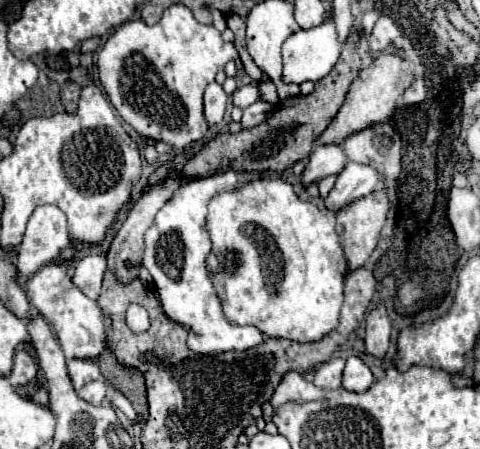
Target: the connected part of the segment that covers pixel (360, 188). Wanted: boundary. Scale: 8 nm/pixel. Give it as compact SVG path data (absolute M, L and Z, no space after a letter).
M350 161L338 175L338 181L324 203L328 209L338 211L350 201L370 195L374 189L378 189L382 181L384 181L384 175L378 169L366 167L364 163Z

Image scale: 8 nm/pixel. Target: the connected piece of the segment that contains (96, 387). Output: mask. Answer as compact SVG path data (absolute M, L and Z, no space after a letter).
M92 381L88 385L84 385L80 391L78 391L78 397L92 403L92 405L100 405L102 399L106 397L106 385L104 381Z

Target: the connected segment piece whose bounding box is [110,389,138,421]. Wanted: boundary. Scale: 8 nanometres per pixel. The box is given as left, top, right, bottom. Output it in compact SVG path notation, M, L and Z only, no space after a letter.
M112 389L112 391L110 391L110 403L112 403L114 407L118 407L120 411L124 411L128 419L132 419L132 421L136 421L136 419L138 419L138 415L136 415L136 411L134 411L132 403L130 403L122 393L116 393L116 391Z

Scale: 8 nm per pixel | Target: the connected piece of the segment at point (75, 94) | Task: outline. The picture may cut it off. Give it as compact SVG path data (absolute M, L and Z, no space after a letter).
M68 81L62 85L60 89L60 97L62 97L62 105L66 109L68 115L74 115L74 111L78 109L78 99L80 99L80 85Z

